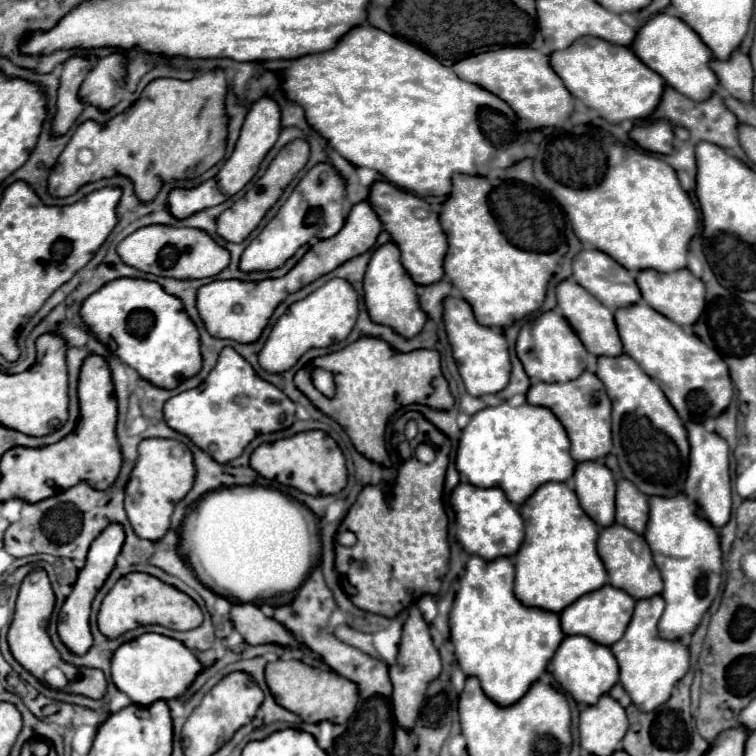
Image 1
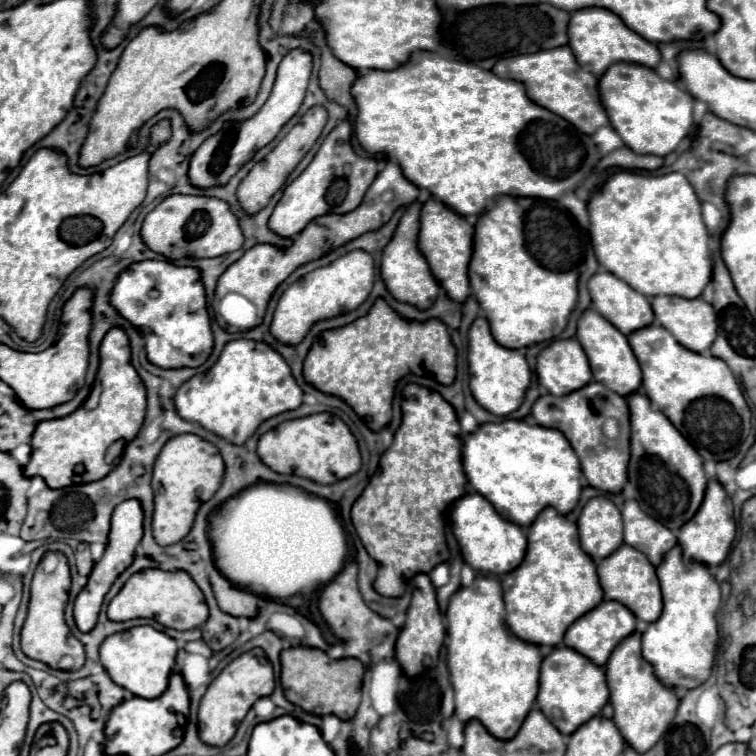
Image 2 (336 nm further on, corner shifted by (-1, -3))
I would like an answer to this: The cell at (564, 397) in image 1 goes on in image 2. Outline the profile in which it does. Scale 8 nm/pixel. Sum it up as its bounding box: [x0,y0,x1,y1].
[531,382,631,494]

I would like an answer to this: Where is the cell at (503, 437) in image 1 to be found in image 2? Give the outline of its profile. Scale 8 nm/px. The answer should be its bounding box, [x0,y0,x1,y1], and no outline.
[463,420,581,526]

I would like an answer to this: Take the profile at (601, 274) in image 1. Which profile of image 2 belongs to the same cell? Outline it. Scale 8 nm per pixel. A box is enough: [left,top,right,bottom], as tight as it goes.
[587,272,653,334]

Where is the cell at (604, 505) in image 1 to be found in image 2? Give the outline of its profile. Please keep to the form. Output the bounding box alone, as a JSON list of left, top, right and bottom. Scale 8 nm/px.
[579,496,623,560]

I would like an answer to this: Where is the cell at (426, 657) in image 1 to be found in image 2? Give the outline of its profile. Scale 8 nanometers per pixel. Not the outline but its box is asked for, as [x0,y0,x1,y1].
[397,574,445,676]

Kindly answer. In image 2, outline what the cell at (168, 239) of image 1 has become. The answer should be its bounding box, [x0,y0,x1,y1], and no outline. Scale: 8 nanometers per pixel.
[141,194,245,260]

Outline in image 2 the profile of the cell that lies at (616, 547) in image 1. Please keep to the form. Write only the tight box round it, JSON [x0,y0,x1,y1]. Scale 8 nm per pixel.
[597,544,663,622]

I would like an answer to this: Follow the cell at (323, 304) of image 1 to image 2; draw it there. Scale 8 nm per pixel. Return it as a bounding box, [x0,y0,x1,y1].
[271,250,375,344]

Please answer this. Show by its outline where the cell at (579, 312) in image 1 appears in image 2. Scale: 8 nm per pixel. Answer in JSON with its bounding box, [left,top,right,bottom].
[577,308,641,396]

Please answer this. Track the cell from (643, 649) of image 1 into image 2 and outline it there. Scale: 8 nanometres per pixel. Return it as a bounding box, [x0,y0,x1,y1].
[605,632,679,754]

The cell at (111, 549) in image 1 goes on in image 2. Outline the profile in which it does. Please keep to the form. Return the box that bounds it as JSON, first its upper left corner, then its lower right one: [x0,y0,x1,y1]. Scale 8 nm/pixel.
[75,498,143,632]

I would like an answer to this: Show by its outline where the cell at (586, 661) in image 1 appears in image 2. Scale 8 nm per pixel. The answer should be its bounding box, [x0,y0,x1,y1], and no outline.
[537,646,609,736]

